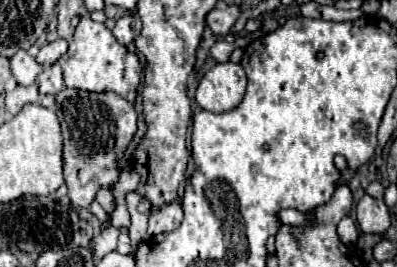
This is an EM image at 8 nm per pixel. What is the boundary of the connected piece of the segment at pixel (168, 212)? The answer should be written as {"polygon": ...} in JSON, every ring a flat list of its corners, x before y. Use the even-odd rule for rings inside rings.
{"polygon":[[171,202,159,210,153,210,149,216,149,234,157,236,161,232,175,230,183,220,183,210,179,202]]}

